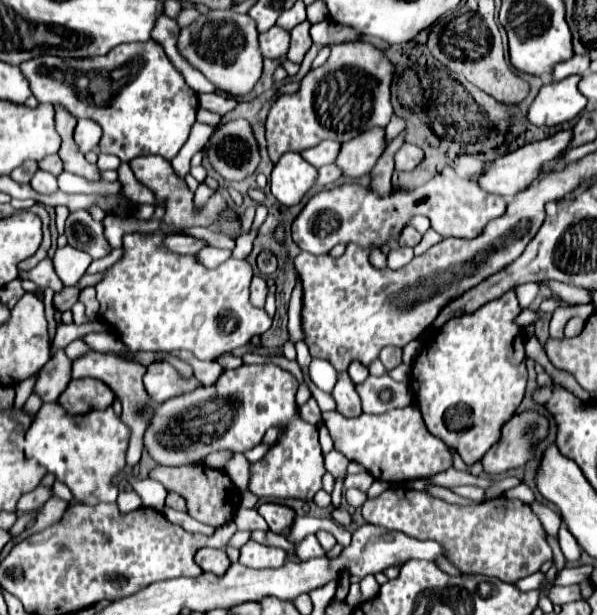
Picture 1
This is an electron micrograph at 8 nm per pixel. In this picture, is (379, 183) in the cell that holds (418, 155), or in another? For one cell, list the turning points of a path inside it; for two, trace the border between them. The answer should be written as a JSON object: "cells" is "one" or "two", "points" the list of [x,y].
{"cells":"two","points":[[395,171],[394,156],[398,153],[398,150],[400,150],[400,148],[405,144],[405,142]]}

